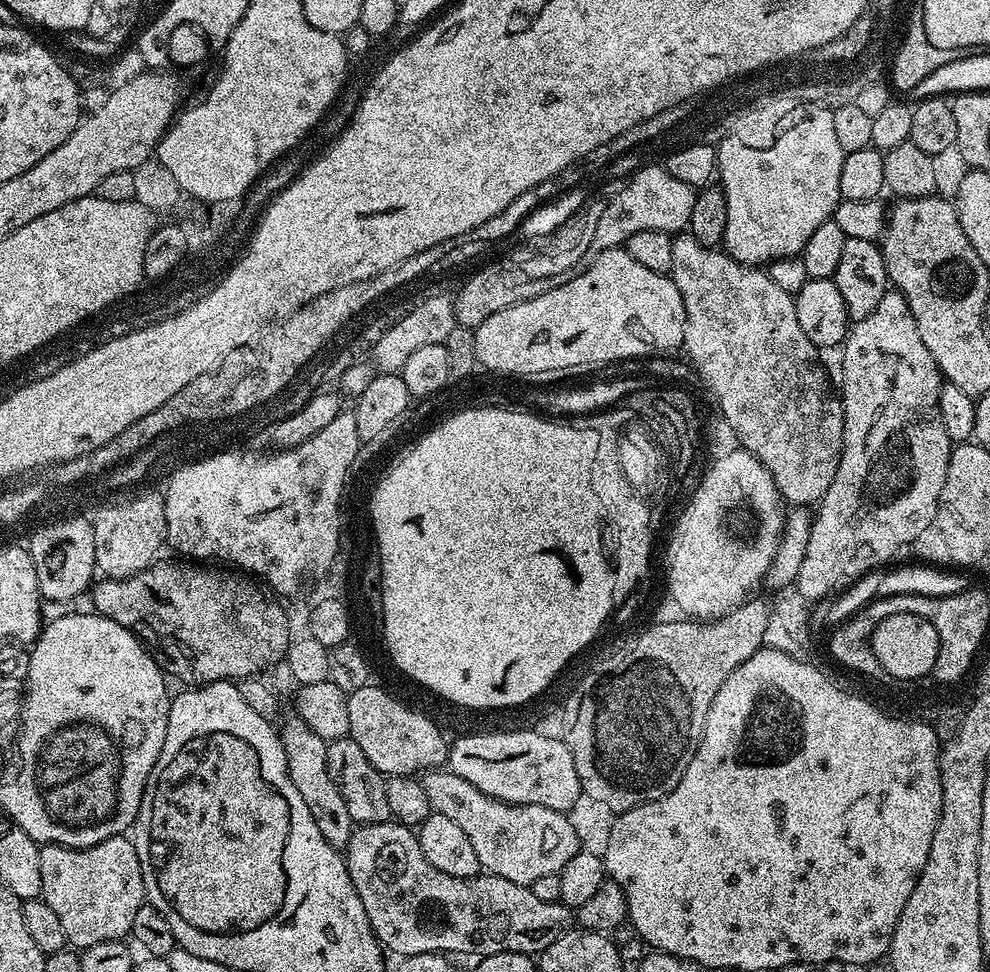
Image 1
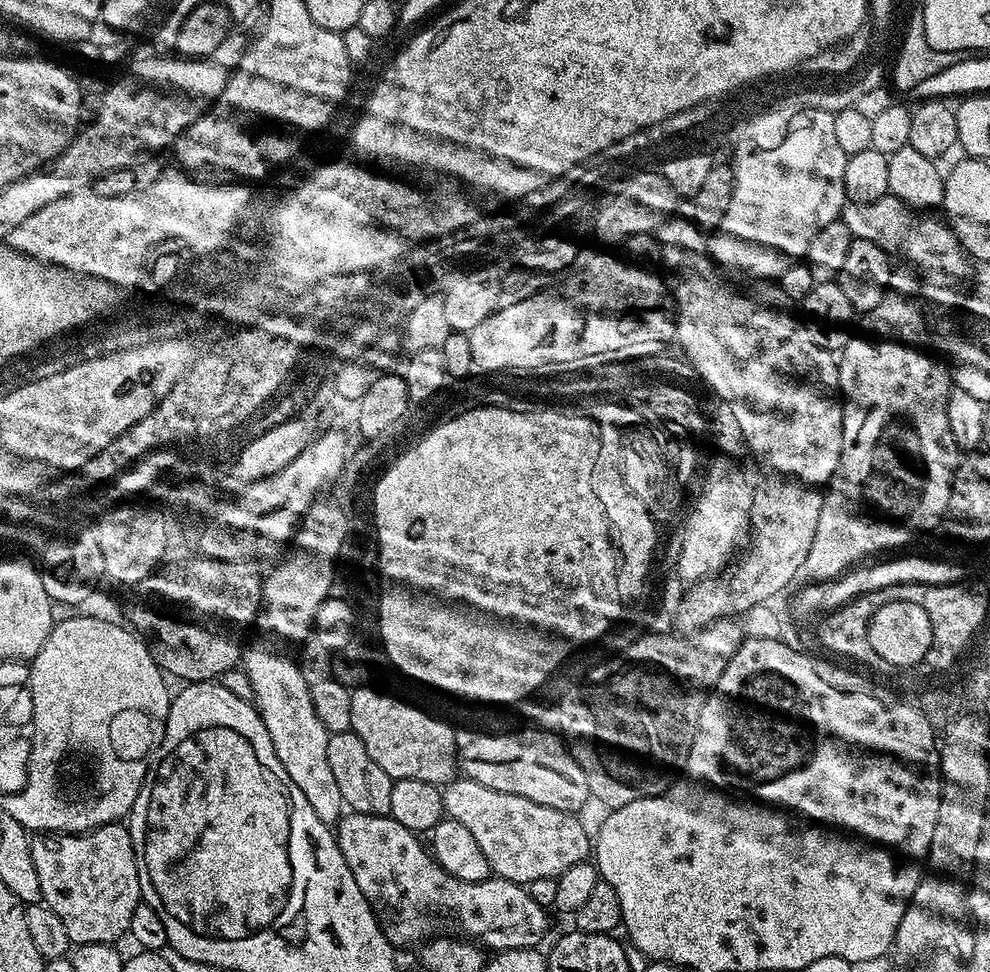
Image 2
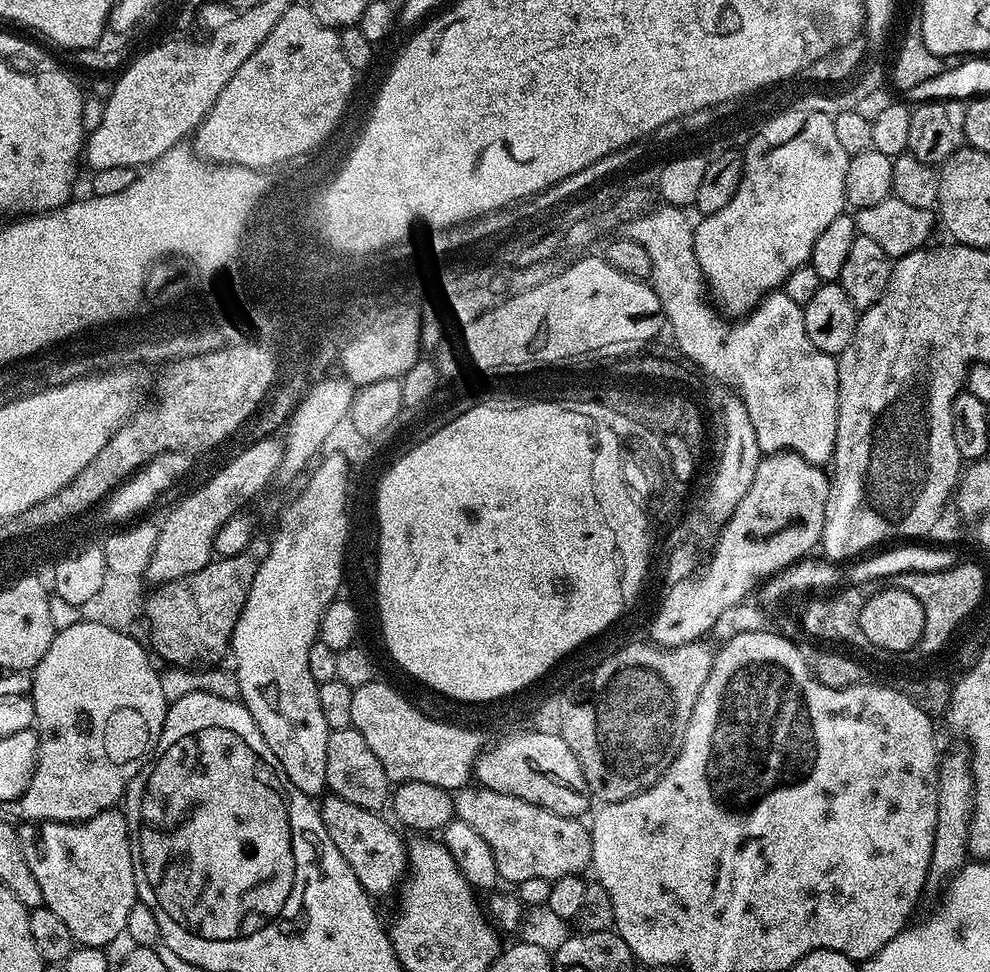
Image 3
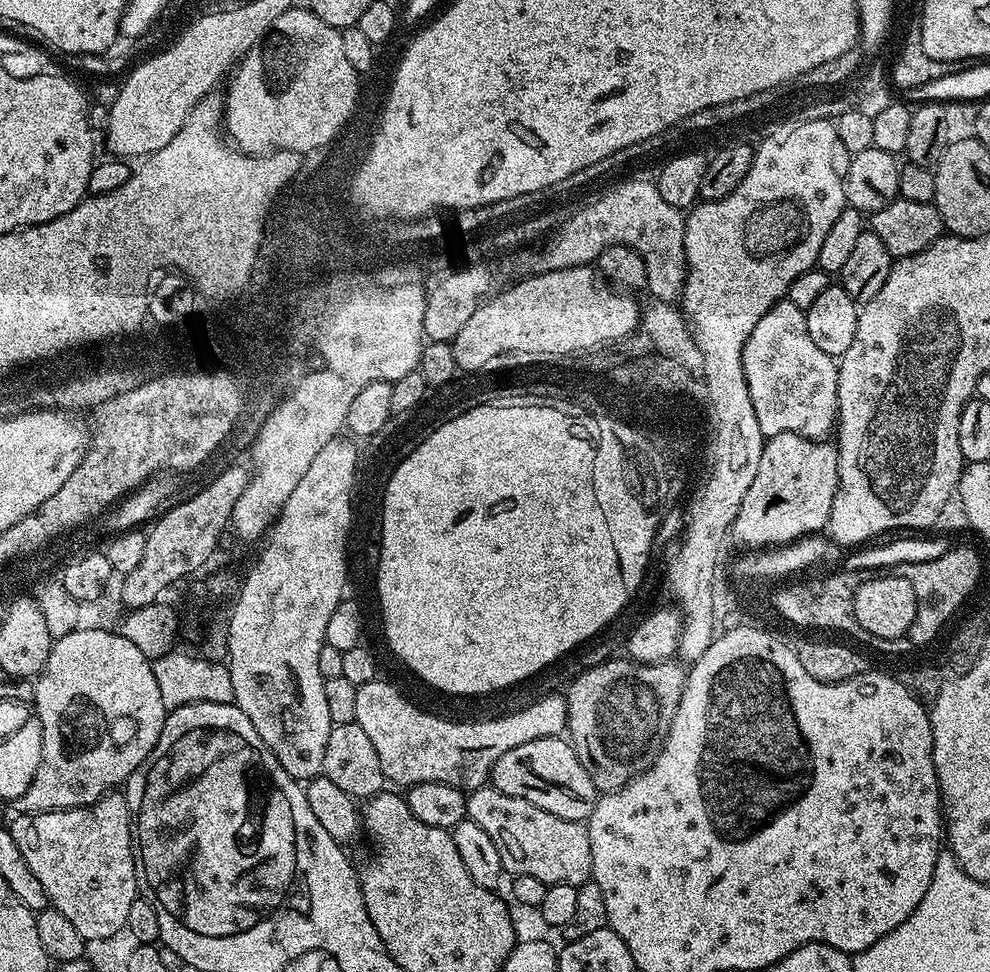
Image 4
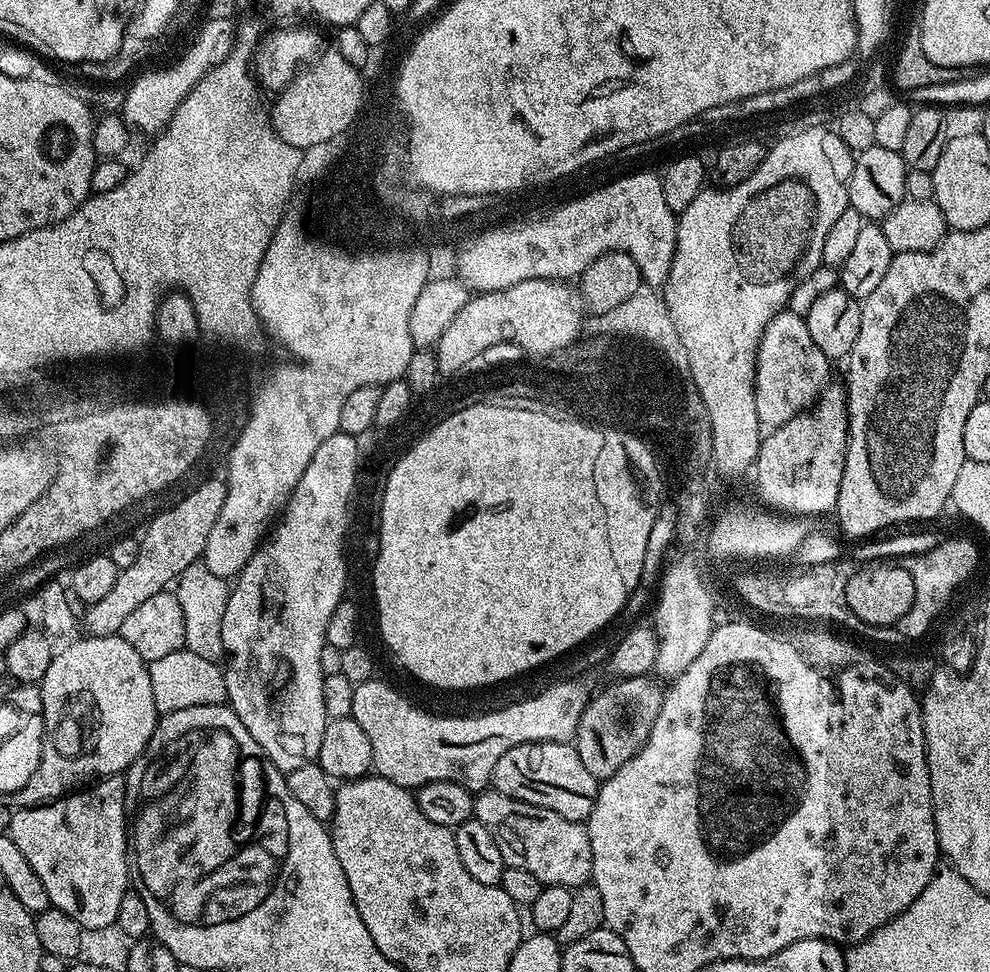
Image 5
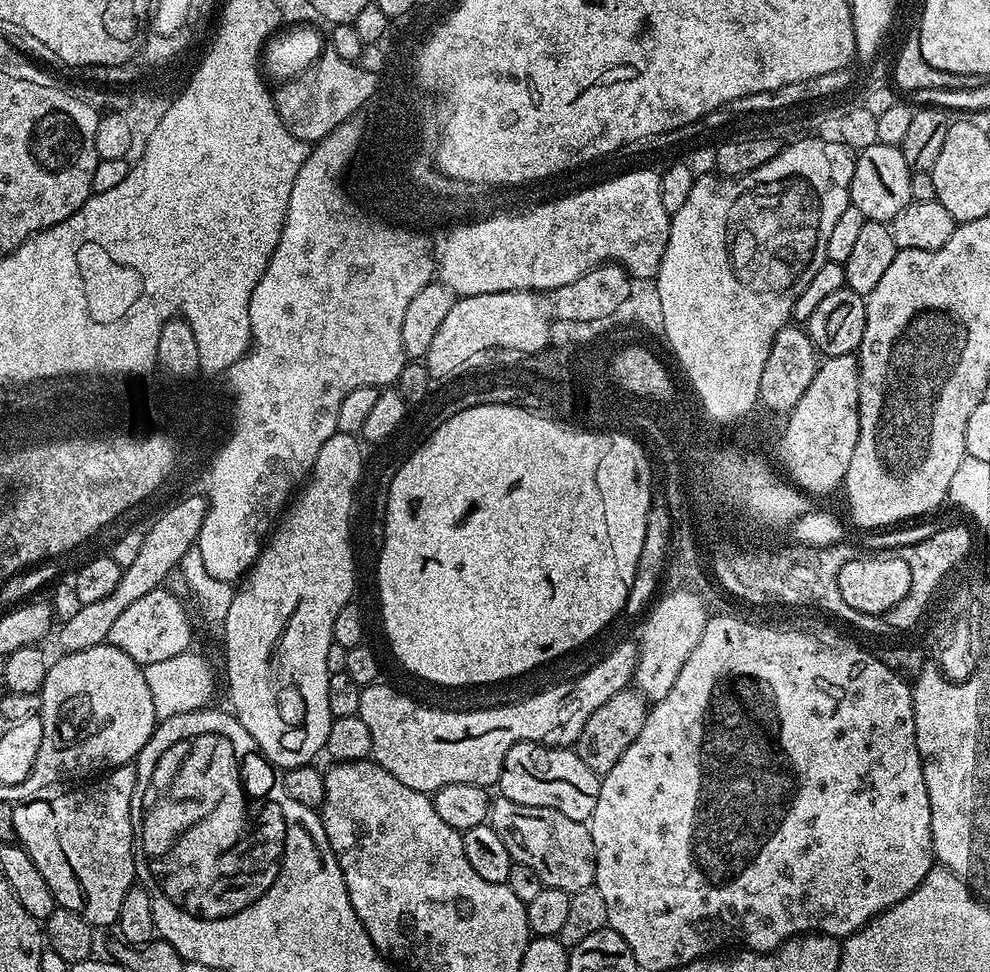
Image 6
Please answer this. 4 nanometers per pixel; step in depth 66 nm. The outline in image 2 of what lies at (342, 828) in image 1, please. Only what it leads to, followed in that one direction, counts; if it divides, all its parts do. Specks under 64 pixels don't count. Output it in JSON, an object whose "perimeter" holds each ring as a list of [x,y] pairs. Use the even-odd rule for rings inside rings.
{"perimeter":[[[249,647],[243,653],[242,667],[250,680],[254,707],[270,734],[270,742],[274,742],[278,762],[282,762],[286,774],[290,774],[290,782],[294,782],[294,786],[306,794],[306,802],[310,802],[314,814],[318,814],[324,824],[339,824],[341,816],[345,815],[346,805],[342,790],[338,790],[338,782],[334,782],[330,758],[326,758],[330,733],[322,722],[318,722],[318,714],[314,714],[312,690],[306,678],[302,678],[296,660],[280,652],[271,652],[268,648]]]}

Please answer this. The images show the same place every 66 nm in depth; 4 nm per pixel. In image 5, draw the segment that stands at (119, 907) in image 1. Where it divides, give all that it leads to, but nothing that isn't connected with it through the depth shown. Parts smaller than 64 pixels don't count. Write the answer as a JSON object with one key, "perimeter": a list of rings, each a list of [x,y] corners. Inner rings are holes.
{"perimeter":[[[123,775],[97,779],[83,790],[46,804],[15,809],[6,834],[17,844],[18,850],[22,850],[26,862],[34,866],[34,874],[42,878],[42,886],[46,886],[53,908],[70,914],[70,918],[85,930],[111,929],[115,925],[118,906],[122,906],[122,898],[130,891],[130,812],[126,807],[126,780]]]}

